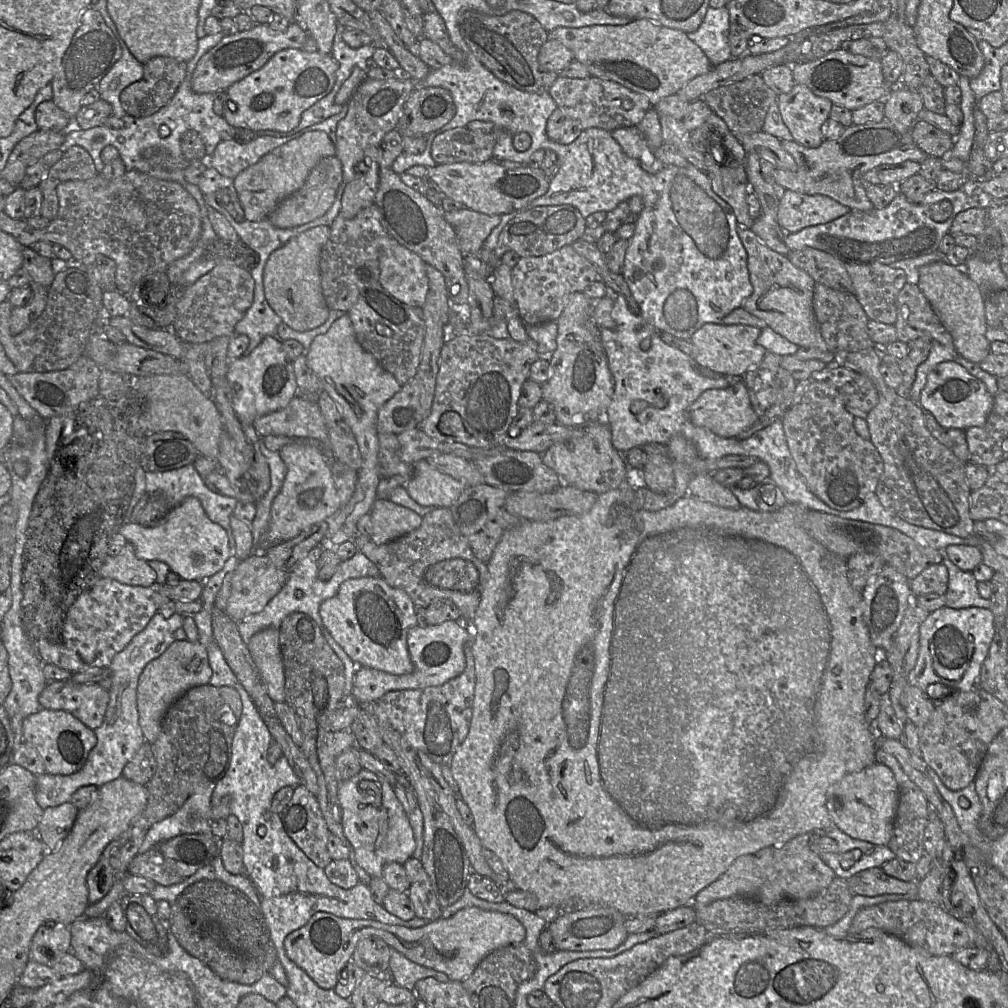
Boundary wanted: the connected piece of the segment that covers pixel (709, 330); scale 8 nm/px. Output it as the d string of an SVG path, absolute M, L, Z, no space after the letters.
M706 323L690 338L695 347L694 361L698 366L708 368L716 374L742 378L748 370L759 365L767 353L764 347L756 343L760 331L757 327L742 324Z

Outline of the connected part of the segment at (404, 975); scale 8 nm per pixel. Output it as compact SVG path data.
M391 948L388 971L395 984L410 990L414 990L418 980L428 977L435 978L439 982L450 981L445 973L414 963L394 948Z

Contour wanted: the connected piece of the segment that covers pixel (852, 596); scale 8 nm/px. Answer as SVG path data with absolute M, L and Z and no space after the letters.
M630 470L627 480L616 489L598 494L593 507L584 514L562 516L545 522L525 519L517 526L506 530L487 563L488 581L472 621L472 652L476 673L472 720L468 735L457 748L450 767L462 798L473 814L473 828L482 846L495 853L501 860L514 888L535 894L541 911L547 914L574 912L584 908L611 908L627 918L633 918L658 915L680 906L690 905L697 893L719 878L738 857L766 847L778 846L816 829L829 829L835 826L826 806L829 789L845 775L861 771L876 763L875 725L866 719L864 699L880 651L871 642L864 621L862 592L856 590L848 579L847 559L827 550L804 529L808 509L793 503L786 503L780 509L771 512L754 511L745 507L729 509L688 494L662 510L647 511L638 507L635 499L635 485L637 487L641 482L640 472Z

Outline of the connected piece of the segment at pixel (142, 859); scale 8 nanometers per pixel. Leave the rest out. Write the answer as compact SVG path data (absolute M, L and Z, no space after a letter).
M157 848L137 853L128 865L127 873L142 876L162 886L178 884L184 879L166 863Z

